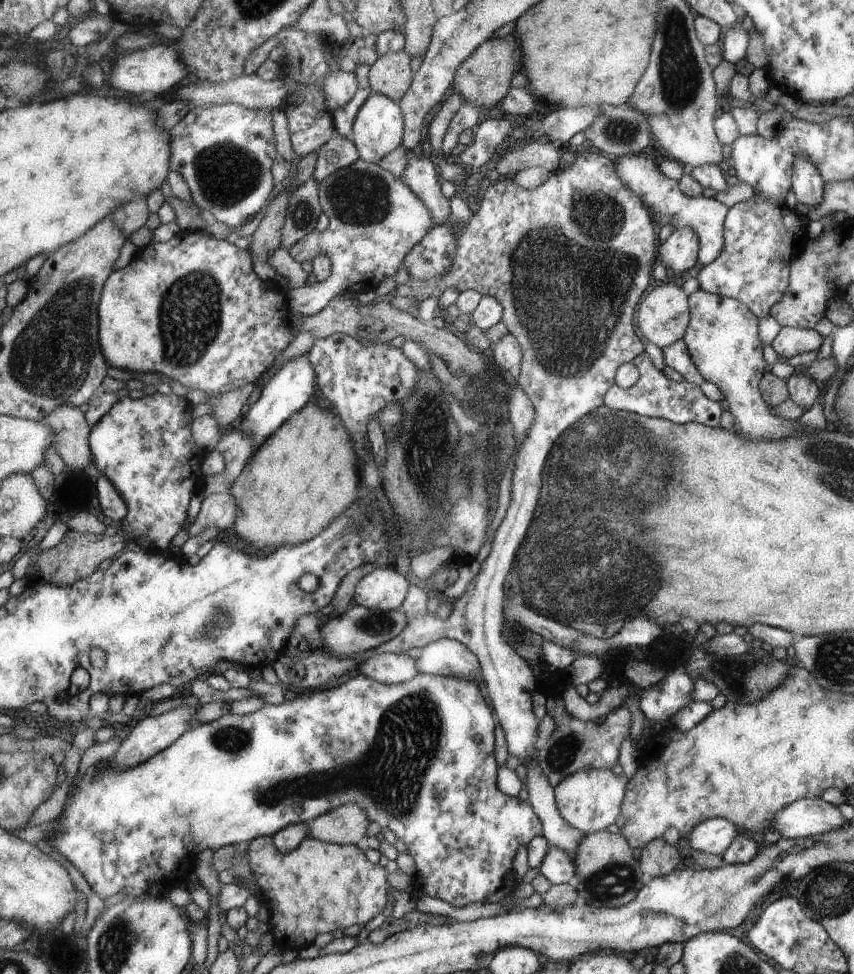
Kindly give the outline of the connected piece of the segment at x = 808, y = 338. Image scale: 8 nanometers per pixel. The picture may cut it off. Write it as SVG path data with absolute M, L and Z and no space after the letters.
M782 327L772 341L774 350L784 359L789 359L803 352L819 350L824 337L815 329Z

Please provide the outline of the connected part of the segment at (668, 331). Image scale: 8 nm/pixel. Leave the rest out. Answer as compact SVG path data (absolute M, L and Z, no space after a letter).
M664 282L652 288L642 301L638 328L648 342L663 349L683 338L691 315L688 294L682 286Z

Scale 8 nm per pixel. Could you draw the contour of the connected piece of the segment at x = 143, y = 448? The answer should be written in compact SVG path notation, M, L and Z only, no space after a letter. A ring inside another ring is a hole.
M156 392L139 399L128 396L116 403L91 434L94 463L101 474L114 482L126 499L127 513L121 528L135 539L132 543L135 542L147 552L163 552L172 544L173 538L184 526L186 510L190 498L194 496L194 486L198 484L194 478L200 474L200 468L192 468L192 460L198 458L198 444L193 432L190 432L190 424L193 424L190 403L187 398L174 393L163 395ZM188 480L192 480L192 488L182 486L182 482Z

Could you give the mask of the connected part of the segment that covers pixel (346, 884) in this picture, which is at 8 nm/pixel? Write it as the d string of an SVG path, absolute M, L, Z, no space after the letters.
M262 835L249 841L247 848L249 865L260 890L260 900L269 910L269 931L276 946L280 946L288 955L311 946L314 938L322 932L339 934L352 924L363 927L382 913L388 902L387 869L371 861L357 845L339 845L306 836L292 852L282 854L270 835Z

